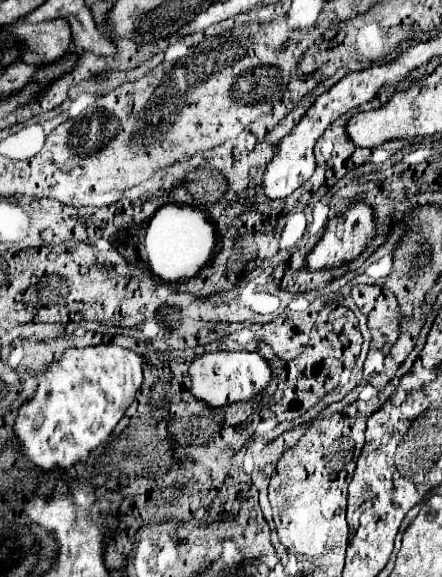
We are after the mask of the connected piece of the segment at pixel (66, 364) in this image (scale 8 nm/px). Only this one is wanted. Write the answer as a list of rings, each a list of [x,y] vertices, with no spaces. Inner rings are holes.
[[[94,345],[84,349],[68,349],[64,357],[50,365],[44,375],[38,377],[38,389],[34,399],[24,403],[18,411],[16,419],[16,437],[20,441],[20,453],[26,455],[36,467],[40,469],[54,469],[60,465],[62,469],[70,469],[80,459],[86,459],[92,449],[104,443],[116,423],[124,417],[126,409],[134,401],[136,391],[140,389],[144,375],[142,375],[142,357],[130,349],[118,345]]]

